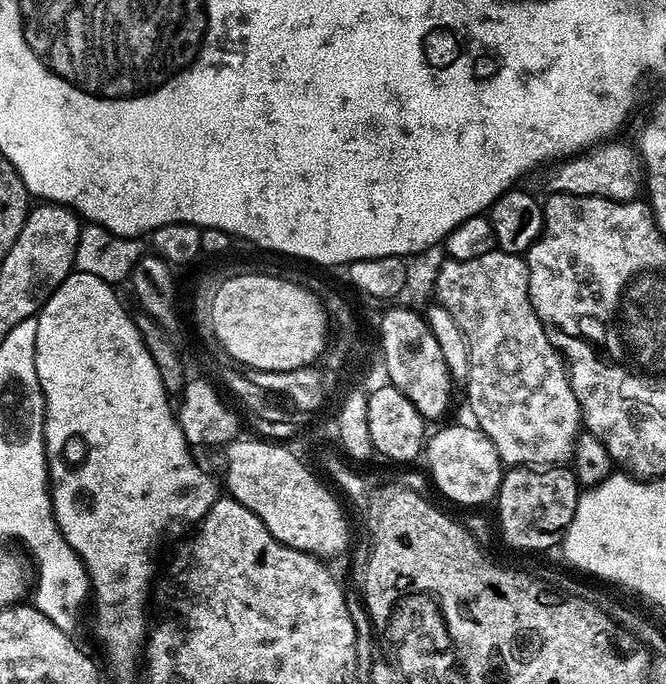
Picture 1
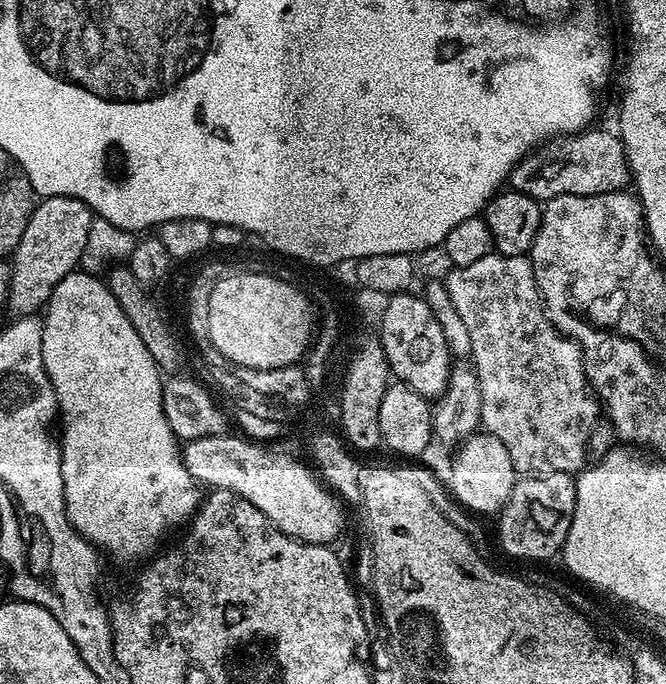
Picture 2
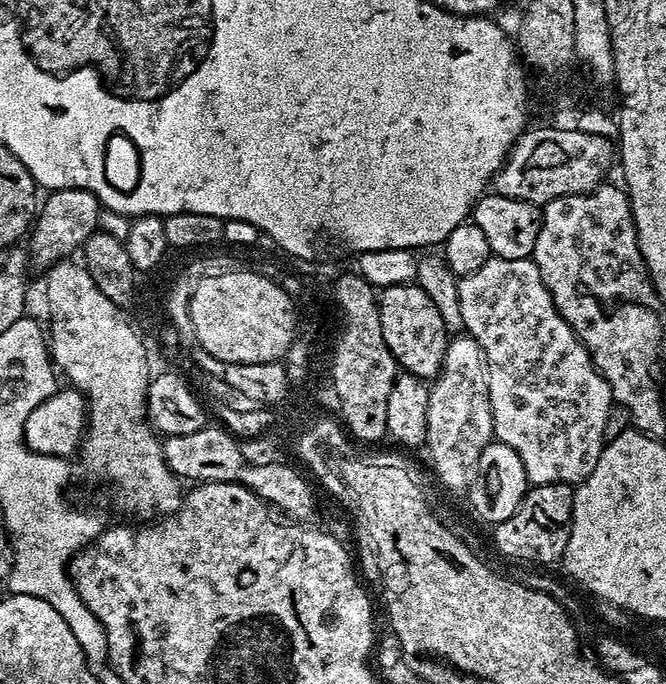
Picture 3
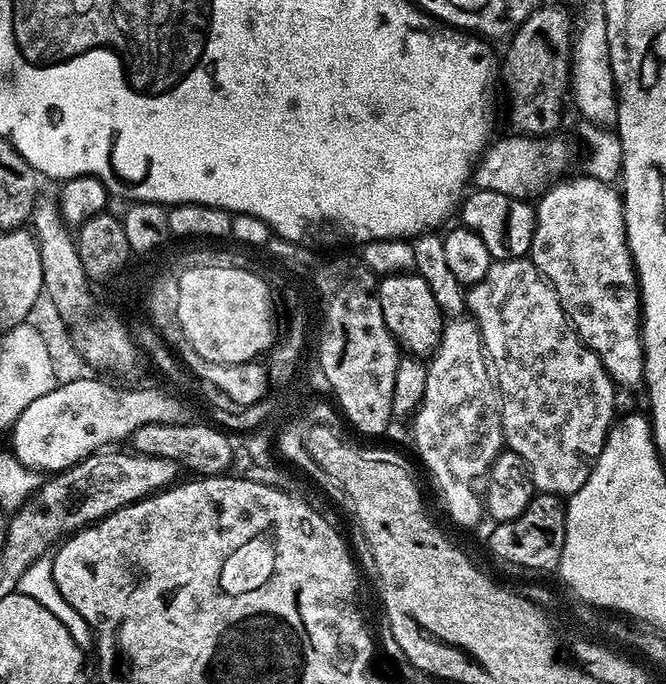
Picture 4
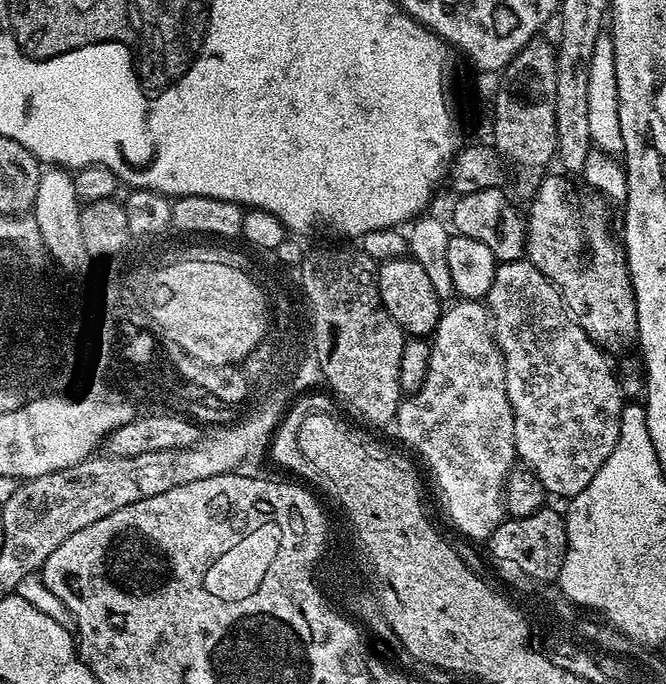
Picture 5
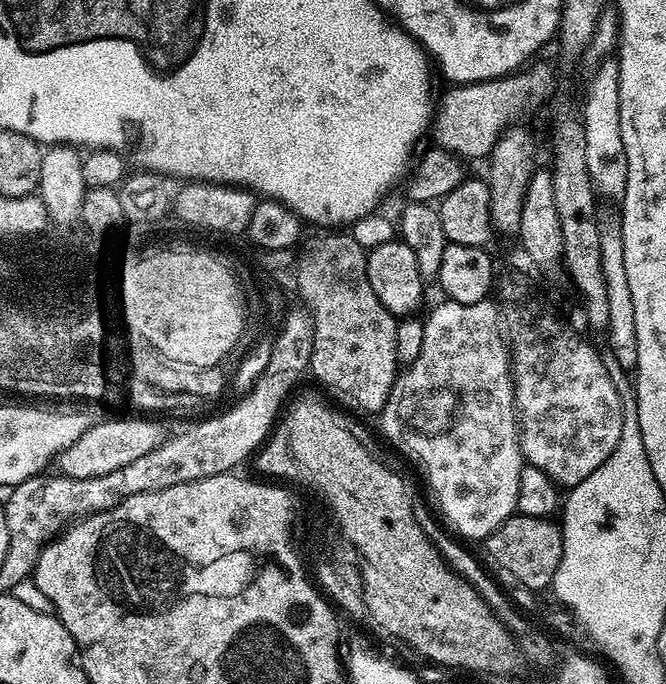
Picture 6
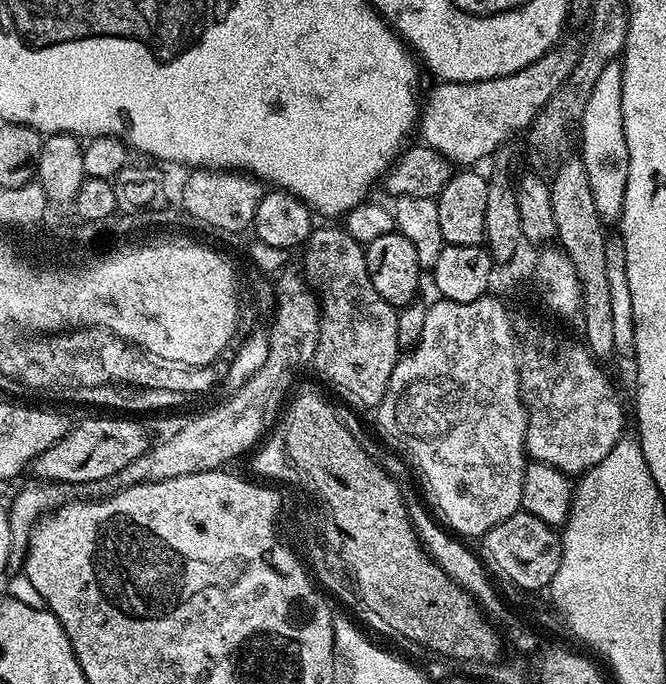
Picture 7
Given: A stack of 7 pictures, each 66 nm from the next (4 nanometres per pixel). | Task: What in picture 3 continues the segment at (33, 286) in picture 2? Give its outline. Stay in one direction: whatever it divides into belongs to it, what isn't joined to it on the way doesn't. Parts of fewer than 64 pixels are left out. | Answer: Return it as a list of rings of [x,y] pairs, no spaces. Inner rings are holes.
[[[57,188],[45,196],[48,197],[45,200],[43,197],[30,232],[30,260],[33,265],[51,266],[71,257],[75,248],[76,251],[83,249],[88,236],[97,231],[102,205],[100,199],[85,188]]]

